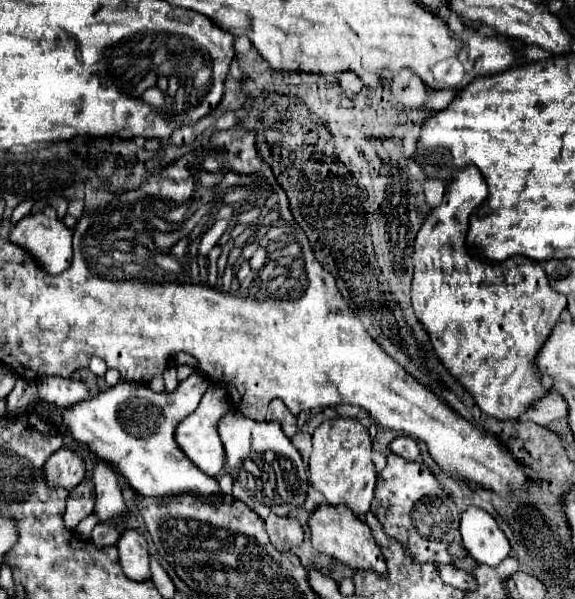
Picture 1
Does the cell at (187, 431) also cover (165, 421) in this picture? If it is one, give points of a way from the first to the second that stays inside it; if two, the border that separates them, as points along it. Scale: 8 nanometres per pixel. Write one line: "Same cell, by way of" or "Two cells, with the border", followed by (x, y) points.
Two cells, with the border (199, 406), (193, 414), (184, 418), (178, 424), (178, 427), (175, 427), (175, 441), (178, 442), (179, 449), (182, 449), (182, 452), (189, 459)

